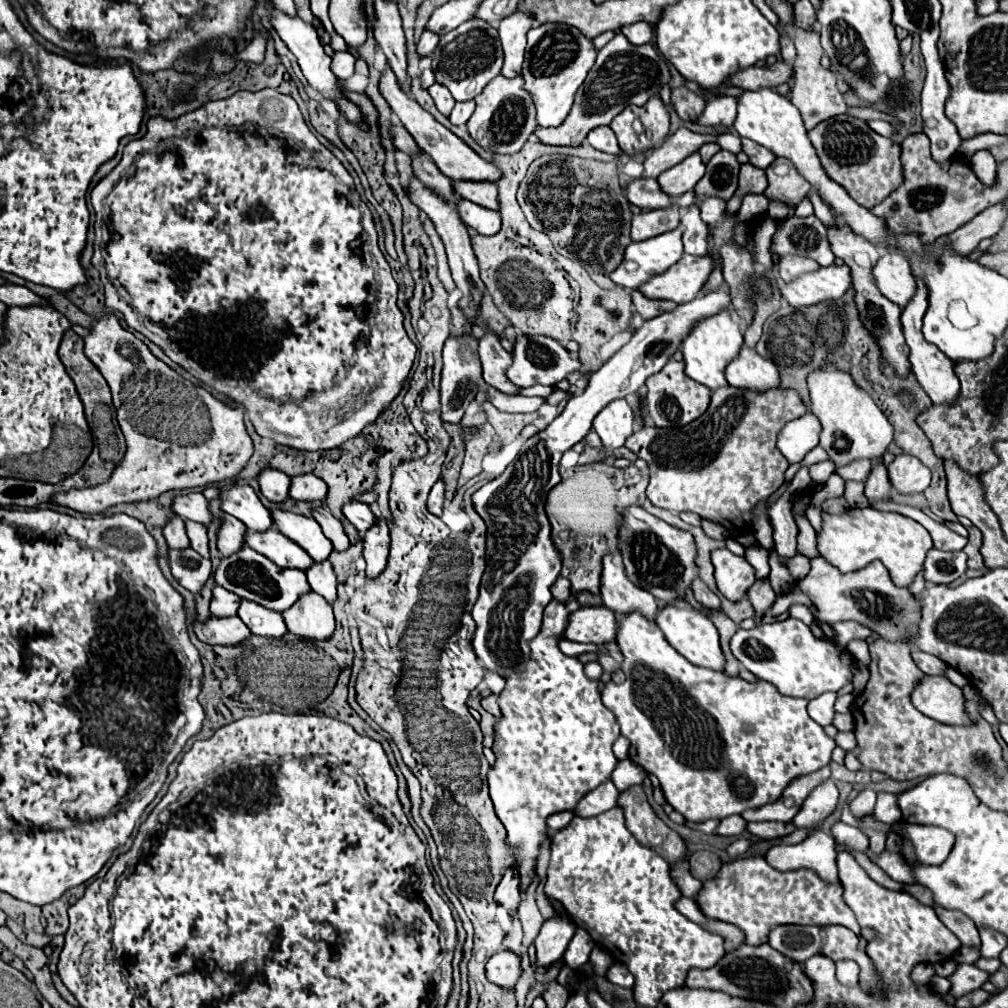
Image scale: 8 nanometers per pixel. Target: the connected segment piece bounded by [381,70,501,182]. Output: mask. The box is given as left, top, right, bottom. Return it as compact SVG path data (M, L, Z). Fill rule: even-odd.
M391 70L383 72L383 76L381 76L381 94L385 96L385 100L389 102L389 106L393 108L393 112L399 116L399 120L405 124L407 132L415 138L415 142L419 144L419 148L431 156L431 160L437 164L437 168L447 178L453 178L453 180L491 180L491 182L499 180L501 172L491 162L485 162L461 138L457 138L455 134L451 134L451 130L447 130L439 122L435 122L435 118L429 112L425 112L409 94L405 94L399 88L399 82L397 82L397 78L395 78L395 74Z

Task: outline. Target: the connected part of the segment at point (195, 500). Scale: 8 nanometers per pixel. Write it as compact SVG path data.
M197 492L197 494L185 494L175 498L173 502L173 510L187 520L193 522L201 522L201 524L209 524L213 520L213 512L209 508L209 500Z

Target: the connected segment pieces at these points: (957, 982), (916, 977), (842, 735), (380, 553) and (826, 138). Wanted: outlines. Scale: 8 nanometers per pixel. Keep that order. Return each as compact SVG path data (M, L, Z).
M957 964L955 972L947 978L951 982L949 994L953 998L961 998L973 990L979 990L987 978L989 978L989 974L979 970L973 964Z
M917 964L911 970L911 980L915 984L929 984L929 980L935 976L935 968L931 964Z
M839 732L835 738L835 742L845 750L853 750L857 744L853 732Z
M379 520L375 528L369 530L367 536L363 538L367 578L377 578L383 574L383 570L387 568L387 560L389 560L389 546L391 546L389 524L385 520Z
M847 114L833 116L831 120L823 120L813 130L809 130L809 138L825 172L837 184L847 188L851 198L865 208L877 206L891 192L895 192L899 184L903 184L901 146L871 130L865 120Z

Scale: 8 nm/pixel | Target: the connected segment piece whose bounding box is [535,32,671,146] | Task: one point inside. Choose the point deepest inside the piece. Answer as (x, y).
(623, 75)

